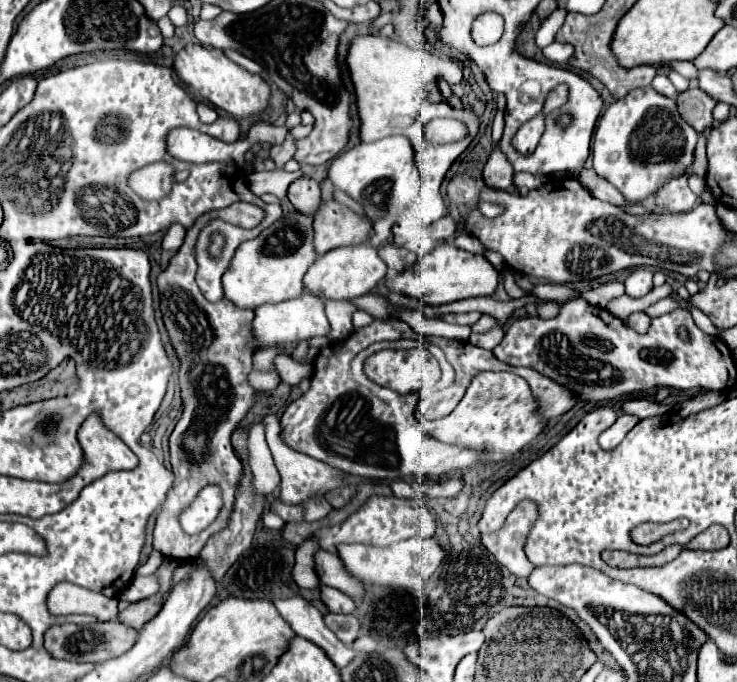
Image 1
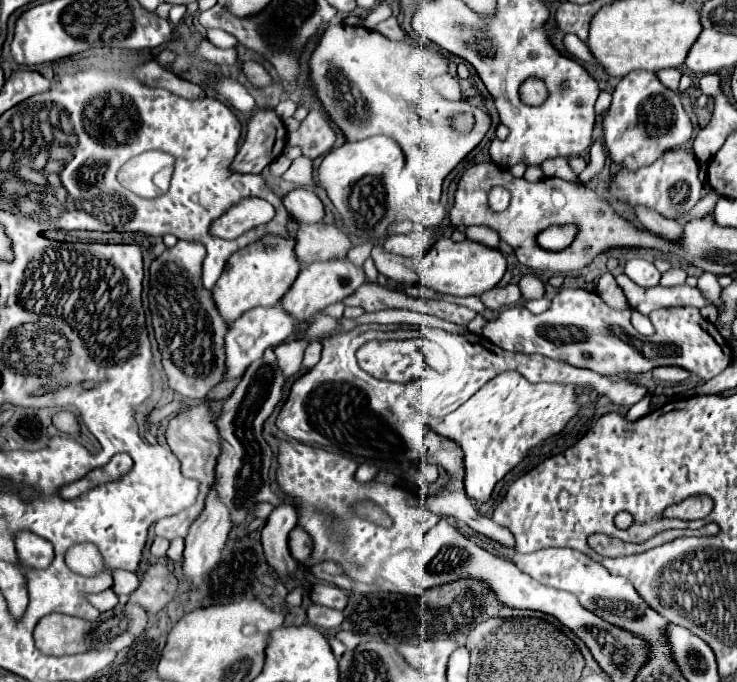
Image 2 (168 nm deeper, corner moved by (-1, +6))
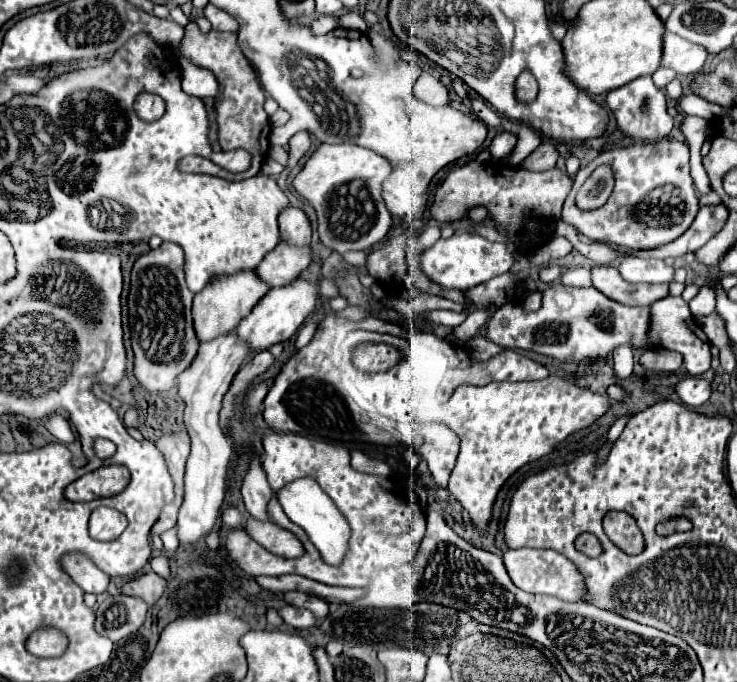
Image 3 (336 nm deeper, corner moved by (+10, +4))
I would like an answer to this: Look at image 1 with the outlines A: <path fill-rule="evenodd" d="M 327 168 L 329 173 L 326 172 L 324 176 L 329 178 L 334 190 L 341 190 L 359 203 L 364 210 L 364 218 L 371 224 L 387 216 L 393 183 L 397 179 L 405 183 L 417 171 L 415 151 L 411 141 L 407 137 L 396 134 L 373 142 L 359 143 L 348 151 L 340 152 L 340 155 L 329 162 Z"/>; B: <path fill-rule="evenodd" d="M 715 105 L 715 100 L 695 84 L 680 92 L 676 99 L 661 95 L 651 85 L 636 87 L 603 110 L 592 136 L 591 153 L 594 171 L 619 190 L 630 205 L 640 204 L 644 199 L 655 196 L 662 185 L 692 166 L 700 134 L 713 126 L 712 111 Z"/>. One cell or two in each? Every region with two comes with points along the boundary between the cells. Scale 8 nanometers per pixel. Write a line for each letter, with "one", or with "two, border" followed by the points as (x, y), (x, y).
A: one
B: two, border (676, 99), (675, 106), (680, 116), (699, 134)

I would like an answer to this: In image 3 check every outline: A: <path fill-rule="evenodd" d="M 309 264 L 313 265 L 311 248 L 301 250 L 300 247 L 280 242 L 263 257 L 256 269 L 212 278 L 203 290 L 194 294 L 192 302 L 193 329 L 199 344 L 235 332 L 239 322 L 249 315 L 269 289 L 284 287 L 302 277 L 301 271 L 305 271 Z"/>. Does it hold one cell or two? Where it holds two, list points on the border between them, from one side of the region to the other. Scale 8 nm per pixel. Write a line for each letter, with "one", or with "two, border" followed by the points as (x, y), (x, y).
A: two, border (254, 270), (254, 273), (269, 288)

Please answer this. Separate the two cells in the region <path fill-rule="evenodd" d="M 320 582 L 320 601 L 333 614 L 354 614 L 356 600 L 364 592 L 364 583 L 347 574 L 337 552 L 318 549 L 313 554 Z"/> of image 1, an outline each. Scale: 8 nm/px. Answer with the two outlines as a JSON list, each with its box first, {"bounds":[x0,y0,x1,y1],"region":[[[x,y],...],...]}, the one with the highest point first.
[{"bounds":[313,548,364,601],"region":[[[320,548],[315,551],[313,557],[315,572],[317,572],[320,584],[339,589],[354,601],[359,600],[364,592],[364,583],[347,574],[337,552],[329,553],[329,551]]]},{"bounds":[320,584,356,614],"region":[[[320,584],[320,601],[333,614],[354,614],[356,602],[339,589]]]}]

